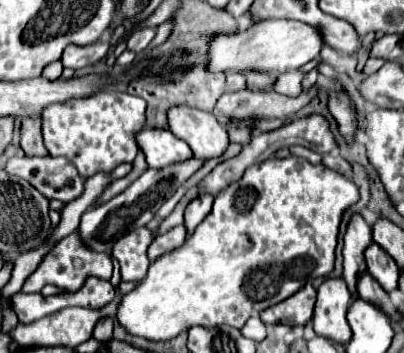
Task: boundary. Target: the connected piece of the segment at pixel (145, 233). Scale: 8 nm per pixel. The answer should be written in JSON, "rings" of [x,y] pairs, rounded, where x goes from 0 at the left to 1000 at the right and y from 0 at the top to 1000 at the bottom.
{"rings":[[[351,640],[302,669],[282,691],[277,720],[297,742],[297,776],[307,799],[347,799],[361,782],[366,765],[361,708],[376,691],[376,680],[381,680],[381,652]]]}

